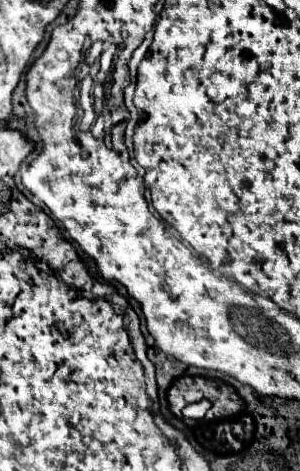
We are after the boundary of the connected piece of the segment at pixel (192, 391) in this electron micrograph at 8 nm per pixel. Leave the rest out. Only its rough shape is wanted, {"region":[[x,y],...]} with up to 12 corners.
{"region":[[180,376],[168,390],[170,410],[208,398],[206,420],[236,416],[238,392],[218,378]]}

